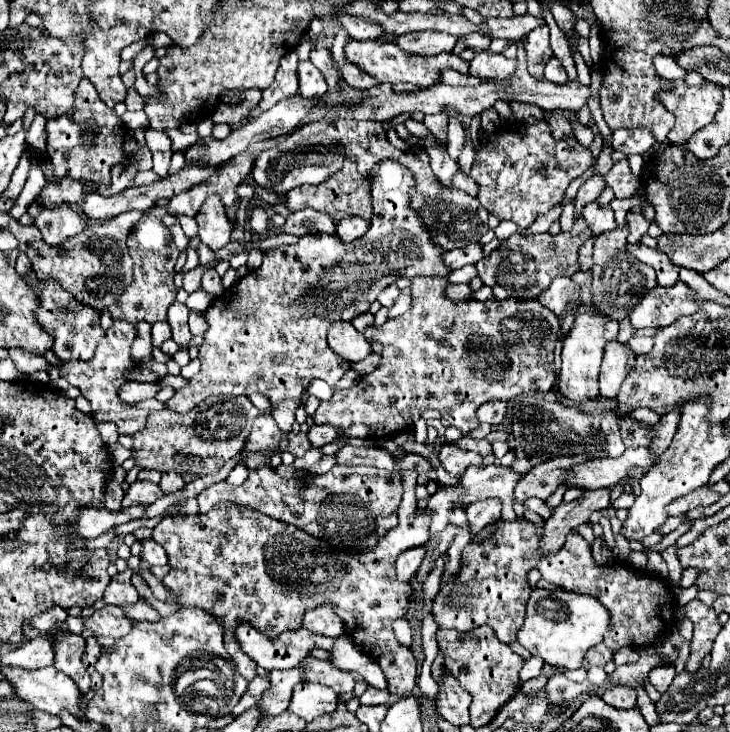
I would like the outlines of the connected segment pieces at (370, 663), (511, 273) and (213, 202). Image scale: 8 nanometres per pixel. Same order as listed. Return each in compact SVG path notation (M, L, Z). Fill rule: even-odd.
M343 635L341 639L335 639L335 647L331 649L331 663L339 669L349 669L351 673L361 675L369 685L387 689L387 677L383 675L379 663L363 653L349 635Z
M579 217L569 233L541 233L533 237L511 235L503 241L499 249L495 249L489 257L483 257L475 267L485 285L489 285L497 299L537 299L555 277L571 277L579 271L577 251L579 247L593 237L589 225Z
M211 195L205 199L199 213L195 215L195 221L199 225L199 239L203 239L209 249L217 251L229 243L231 223L225 215L225 207L219 195Z

